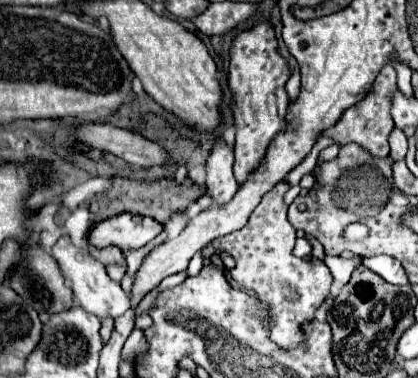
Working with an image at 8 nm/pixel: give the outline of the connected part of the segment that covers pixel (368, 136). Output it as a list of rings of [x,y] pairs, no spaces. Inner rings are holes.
[[[385,65],[371,91],[365,95],[365,99],[361,99],[357,105],[349,107],[343,117],[337,121],[337,125],[333,125],[331,129],[327,129],[323,135],[325,137],[333,137],[339,145],[345,145],[345,143],[359,143],[361,147],[365,147],[371,155],[377,155],[377,157],[387,157],[389,155],[389,143],[387,143],[387,137],[391,133],[391,129],[395,127],[393,125],[393,119],[391,119],[391,91],[395,91],[395,69],[393,65]]]

